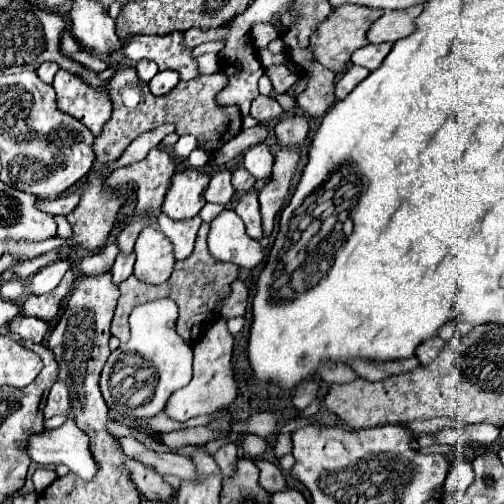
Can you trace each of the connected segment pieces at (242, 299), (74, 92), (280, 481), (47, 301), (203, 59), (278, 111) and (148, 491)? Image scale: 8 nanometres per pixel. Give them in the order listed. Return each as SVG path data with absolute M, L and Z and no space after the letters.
M235 280L231 286L231 292L221 300L221 318L233 318L233 316L243 316L245 308L247 308L247 296L249 296L249 288L245 282Z
M61 68L55 74L53 88L57 92L57 106L59 106L59 110L79 118L95 136L101 134L101 130L105 128L105 122L109 122L109 118L111 118L111 98L109 98L109 92L103 86L91 88L85 80L81 80L81 76L71 74L71 72Z
M257 460L255 462L261 470L261 478L259 478L259 484L269 492L269 494L275 494L275 492L283 492L287 488L287 482L285 482L285 476L283 472L279 470L277 462L267 462L267 460Z
M67 270L67 274L63 276L63 280L59 282L59 286L53 292L43 294L43 296L29 296L25 300L25 304L23 304L23 314L43 318L45 322L53 322L57 318L57 314L59 314L61 300L69 294L75 280L77 280L77 272Z
M205 54L205 56L199 56L199 58L197 58L197 64L199 64L199 70L201 70L199 76L209 76L209 74L219 72L219 60L217 60L217 54Z
M261 94L252 102L250 109L250 115L259 123L280 118L282 113L284 110L275 99Z
M129 460L127 468L131 470L131 478L137 486L137 490L153 502L173 502L173 486L167 484L159 474L153 470L141 466L141 462Z

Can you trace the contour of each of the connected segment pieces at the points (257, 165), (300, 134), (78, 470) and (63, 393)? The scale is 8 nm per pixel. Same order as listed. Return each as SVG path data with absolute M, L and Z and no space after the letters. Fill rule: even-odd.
M257 144L253 148L249 148L245 154L243 154L243 164L245 164L245 170L259 178L259 180L265 180L271 176L271 168L273 168L273 156L267 148L267 144Z
M285 116L277 126L275 126L275 136L283 148L293 148L299 146L309 132L309 124L303 116Z
M73 414L59 428L33 434L29 440L29 456L39 466L65 464L73 474L91 480L99 466L89 450L89 436L73 424Z
M63 382L53 384L45 406L45 418L53 418L57 414L69 414L69 390Z

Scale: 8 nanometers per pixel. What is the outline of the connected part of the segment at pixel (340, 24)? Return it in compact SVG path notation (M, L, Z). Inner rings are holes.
M345 4L341 8L335 8L331 12L331 16L321 22L321 26L317 28L317 32L311 36L311 48L313 48L313 54L315 58L327 66L329 70L341 74L347 64L351 62L351 54L359 48L363 48L365 44L369 44L367 40L367 30L371 28L371 24L381 18L383 10L375 10L375 8L365 8L365 6L351 6L351 4Z

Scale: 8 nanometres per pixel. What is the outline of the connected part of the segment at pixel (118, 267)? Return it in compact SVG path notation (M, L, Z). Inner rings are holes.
M119 254L119 256L117 256L117 262L115 262L113 270L111 270L113 282L115 282L115 284L121 284L121 282L125 282L129 276L133 276L133 266L135 266L135 254L129 254L129 256Z

